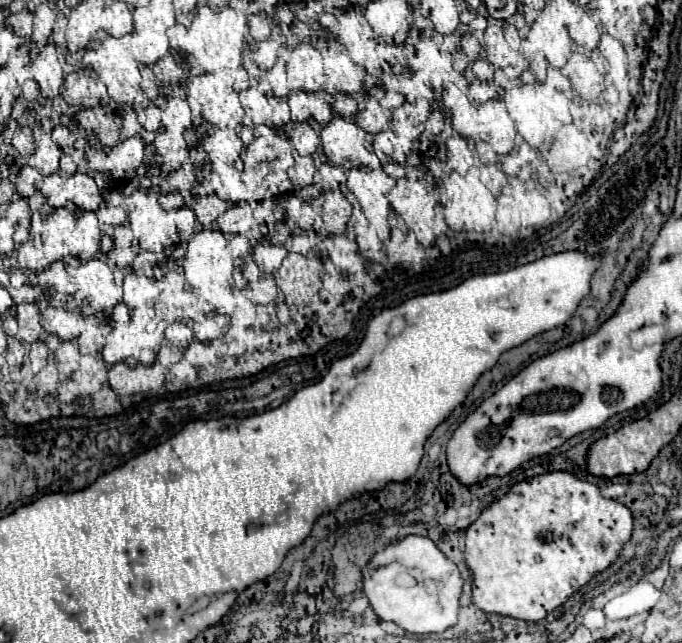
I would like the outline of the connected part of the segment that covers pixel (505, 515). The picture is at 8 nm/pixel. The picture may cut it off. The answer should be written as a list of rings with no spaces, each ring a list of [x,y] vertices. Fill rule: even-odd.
[[[551,471],[525,479],[485,507],[477,521],[465,531],[465,563],[473,573],[473,603],[485,613],[497,613],[523,621],[545,619],[569,595],[579,591],[589,579],[609,567],[631,537],[631,511],[615,499],[605,499],[599,487],[581,481],[565,471]]]

